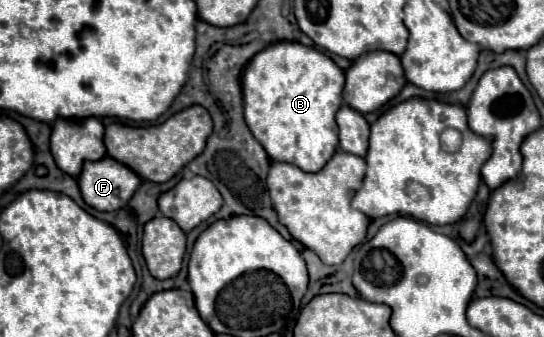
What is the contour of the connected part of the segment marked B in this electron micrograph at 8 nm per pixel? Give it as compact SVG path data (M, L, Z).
M275 42L257 52L243 70L245 122L273 162L289 162L303 172L319 172L337 152L335 114L343 104L343 70L315 48Z

